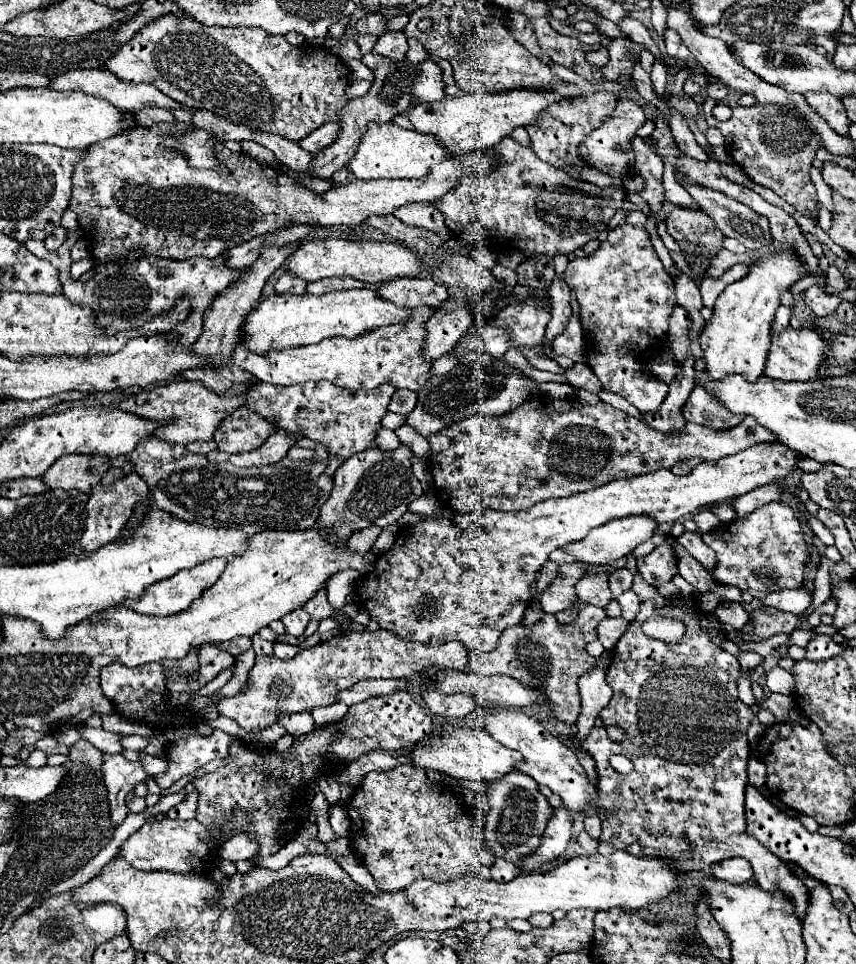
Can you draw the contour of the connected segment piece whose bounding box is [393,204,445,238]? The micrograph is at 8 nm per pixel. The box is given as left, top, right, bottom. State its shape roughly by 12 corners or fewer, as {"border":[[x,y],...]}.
{"border":[[407,204],[393,216],[443,238],[445,218],[431,204]]}

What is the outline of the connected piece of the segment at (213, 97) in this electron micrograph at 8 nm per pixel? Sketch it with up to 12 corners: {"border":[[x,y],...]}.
{"border":[[173,14],[105,68],[301,140],[339,120],[347,66],[259,28]]}

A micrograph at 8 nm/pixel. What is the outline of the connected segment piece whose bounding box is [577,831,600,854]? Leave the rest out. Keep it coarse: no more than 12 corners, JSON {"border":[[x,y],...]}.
{"border":[[582,831],[577,840],[588,853],[598,852],[599,841]]}

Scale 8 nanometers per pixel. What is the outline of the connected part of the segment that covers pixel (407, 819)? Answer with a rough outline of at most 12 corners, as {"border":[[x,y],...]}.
{"border":[[409,764],[345,804],[381,892],[489,878],[475,812]]}

